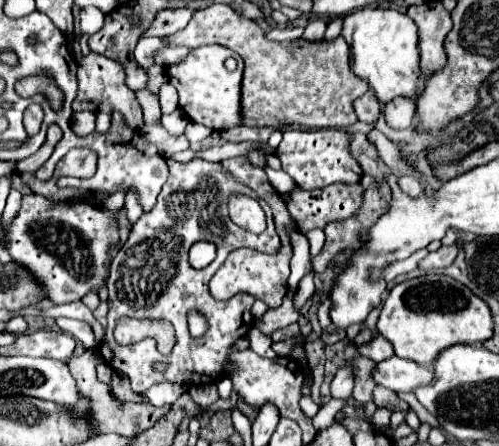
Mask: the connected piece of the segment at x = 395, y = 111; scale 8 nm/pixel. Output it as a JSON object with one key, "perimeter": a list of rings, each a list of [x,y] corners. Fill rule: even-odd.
{"perimeter":[[[419,91],[411,99],[393,99],[385,105],[385,119],[395,129],[405,129],[413,125],[415,119],[415,97],[419,97]]]}

